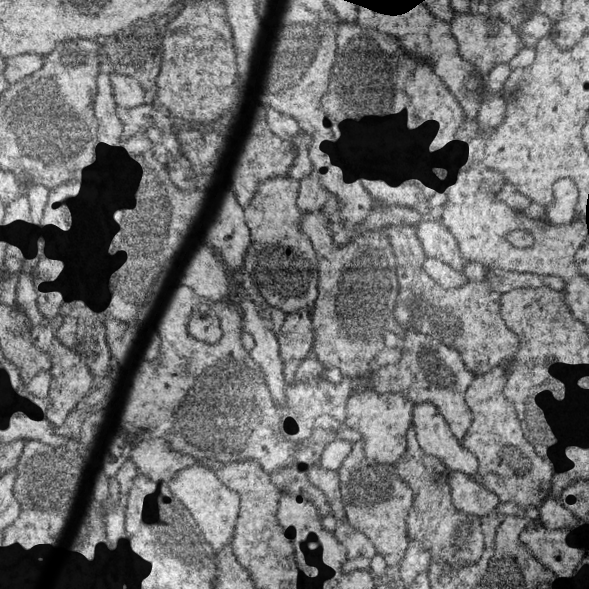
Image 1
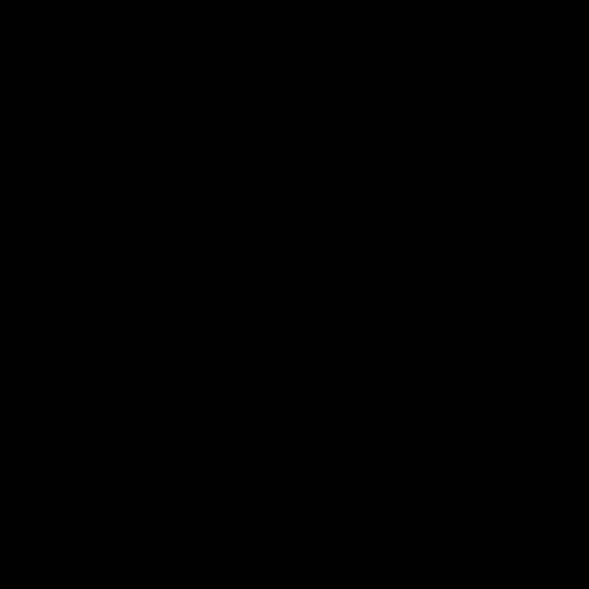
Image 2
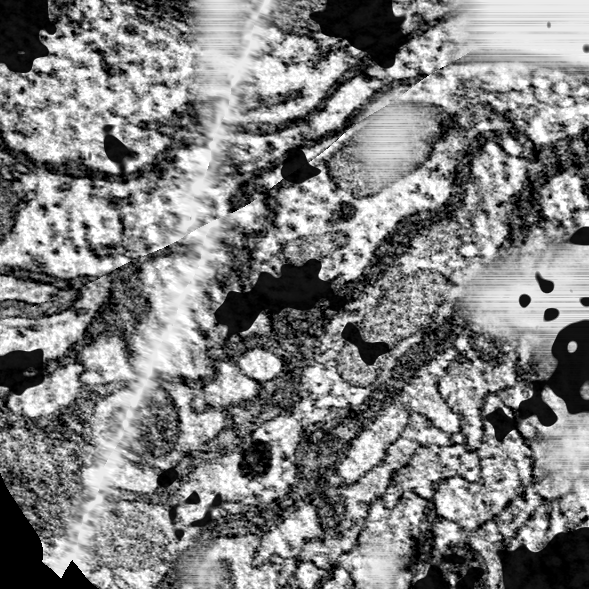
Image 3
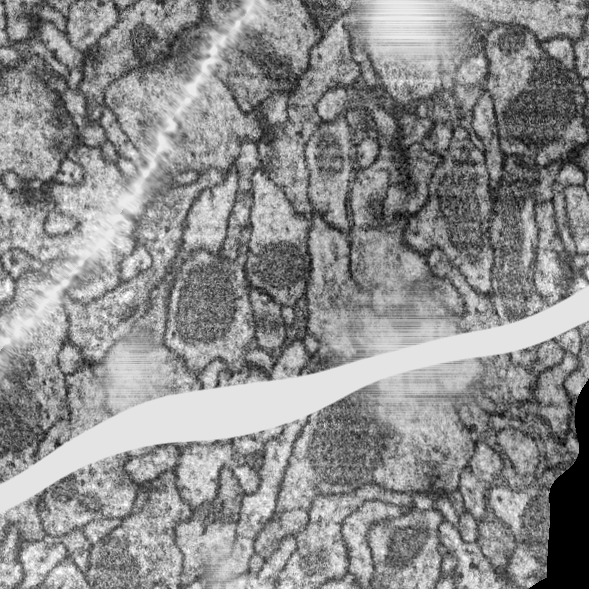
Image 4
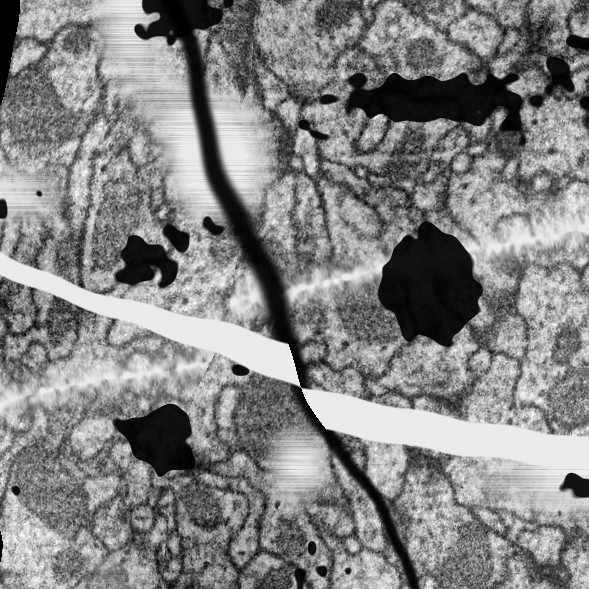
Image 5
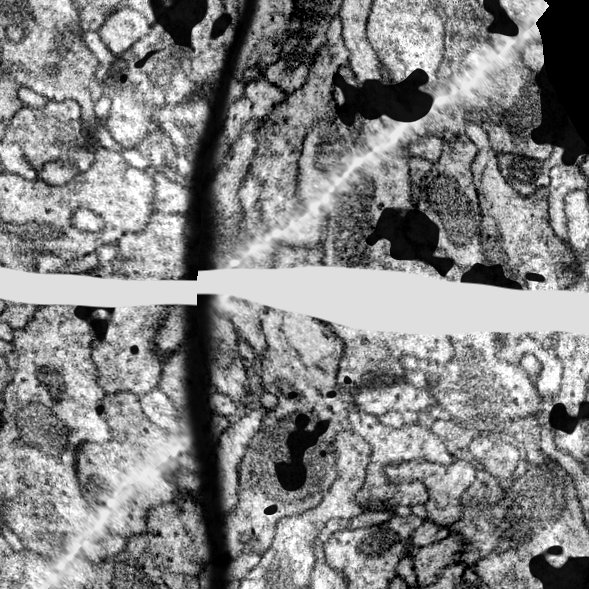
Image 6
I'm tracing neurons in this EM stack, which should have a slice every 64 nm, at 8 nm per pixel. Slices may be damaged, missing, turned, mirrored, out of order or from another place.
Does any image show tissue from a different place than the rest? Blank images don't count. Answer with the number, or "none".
3

